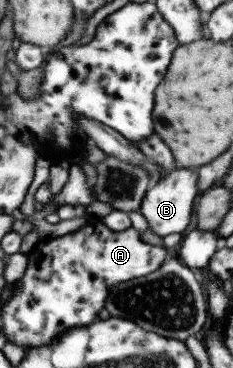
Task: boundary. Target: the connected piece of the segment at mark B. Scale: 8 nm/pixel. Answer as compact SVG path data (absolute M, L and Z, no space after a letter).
M176 168L148 190L139 212L154 233L162 237L175 233L185 235L185 230L189 229L193 220L195 198L199 196L199 181L197 169Z

